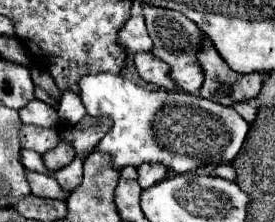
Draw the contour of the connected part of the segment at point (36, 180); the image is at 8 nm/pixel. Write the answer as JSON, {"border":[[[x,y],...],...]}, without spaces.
{"border":[[[29,170],[27,180],[29,180],[31,192],[33,192],[35,196],[53,198],[53,200],[65,200],[65,198],[69,196],[69,192],[63,190],[51,174],[39,174],[39,172],[31,172],[31,170]]]}

